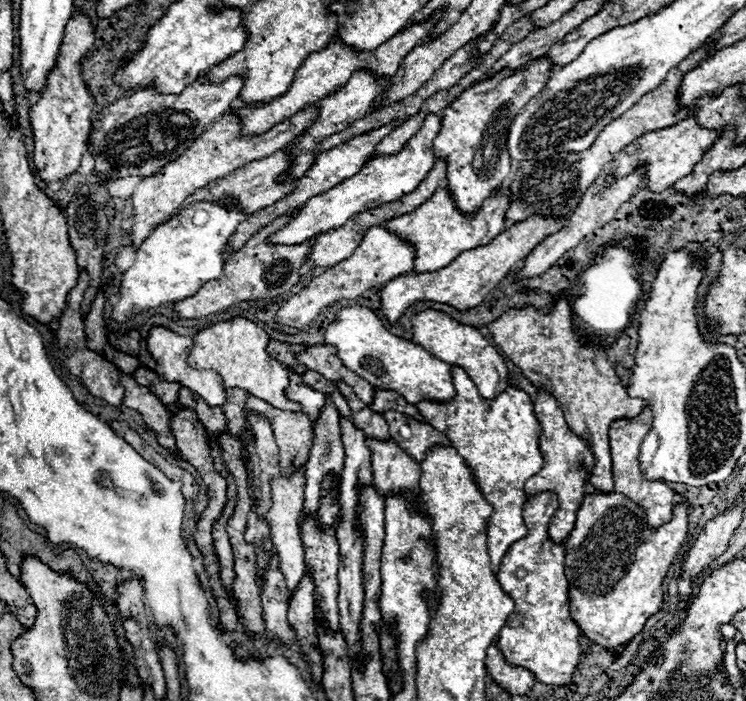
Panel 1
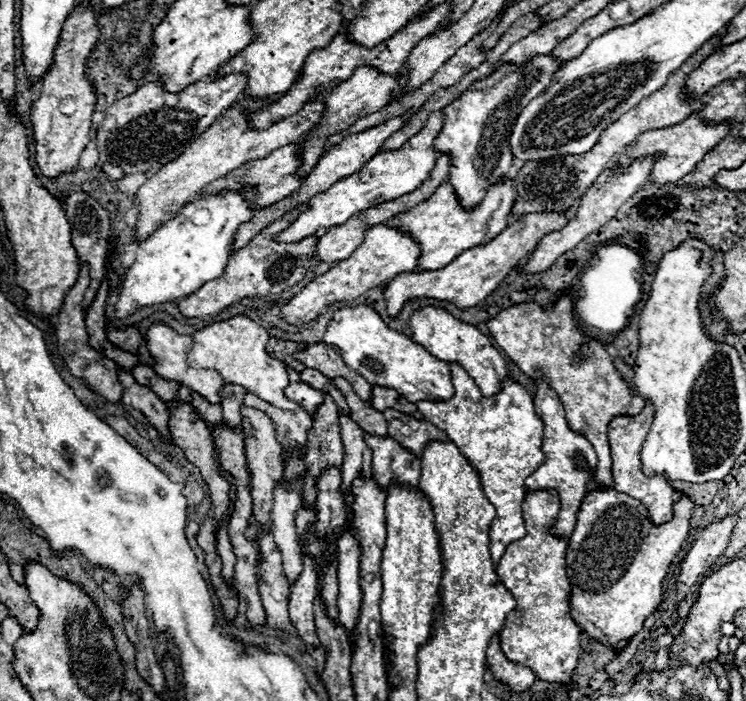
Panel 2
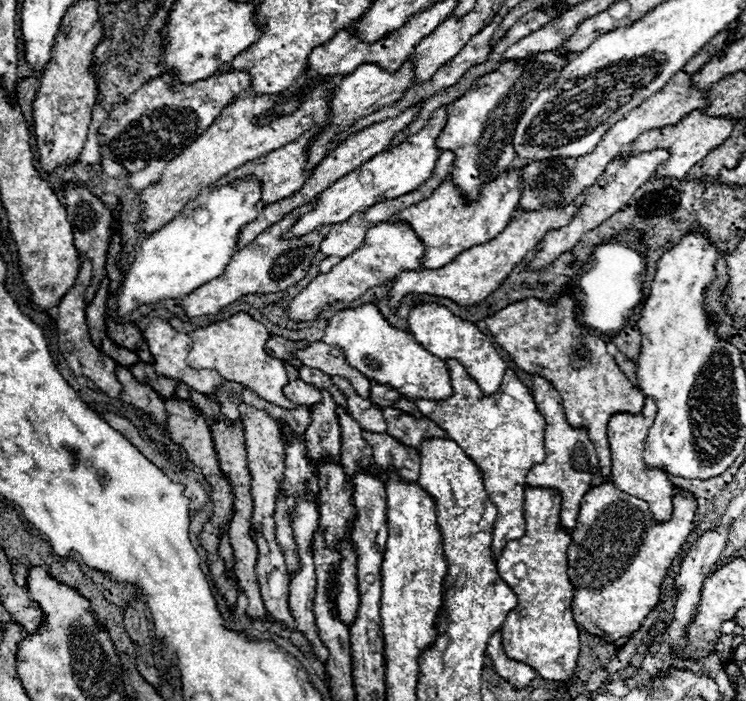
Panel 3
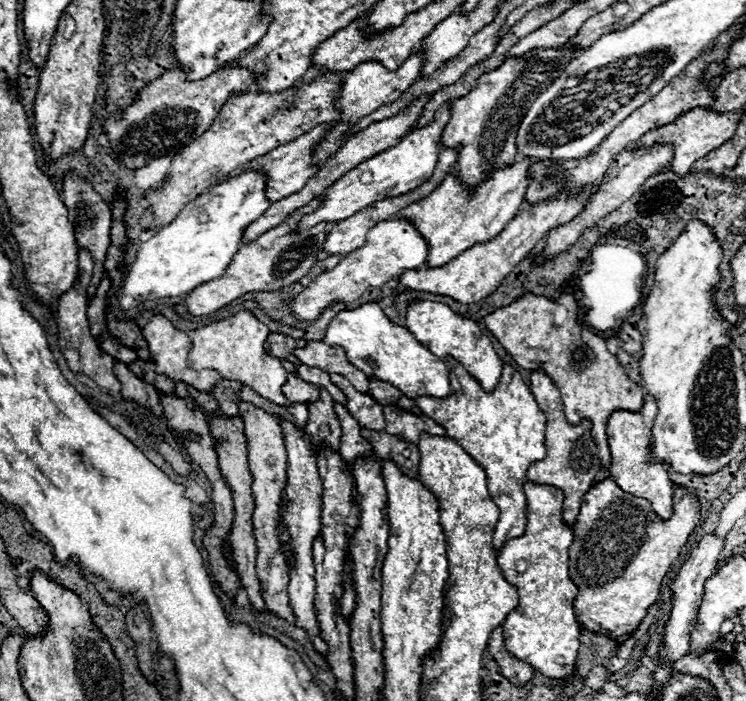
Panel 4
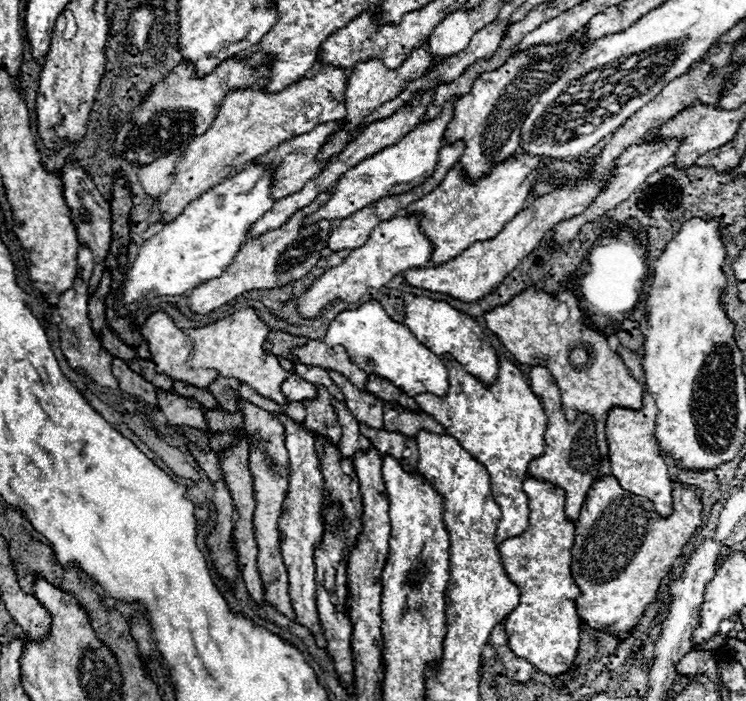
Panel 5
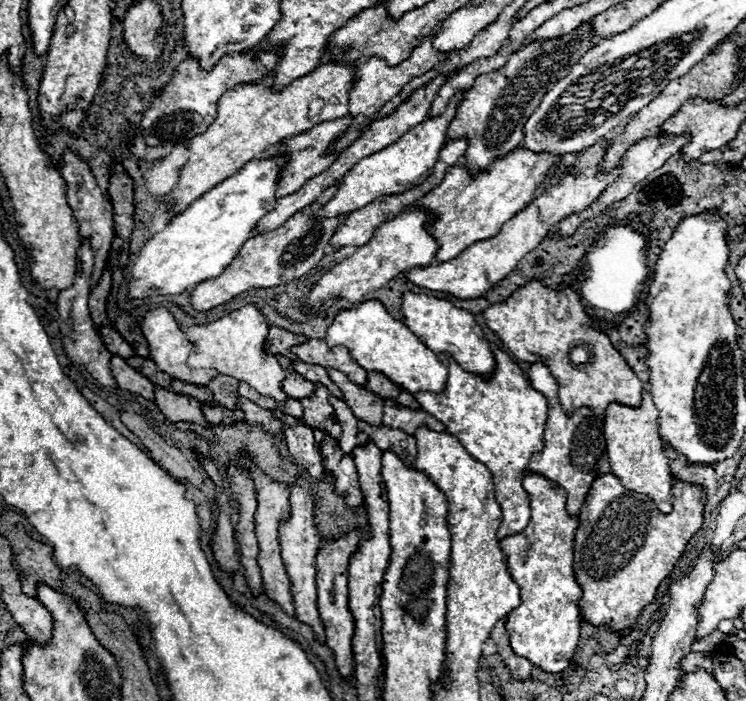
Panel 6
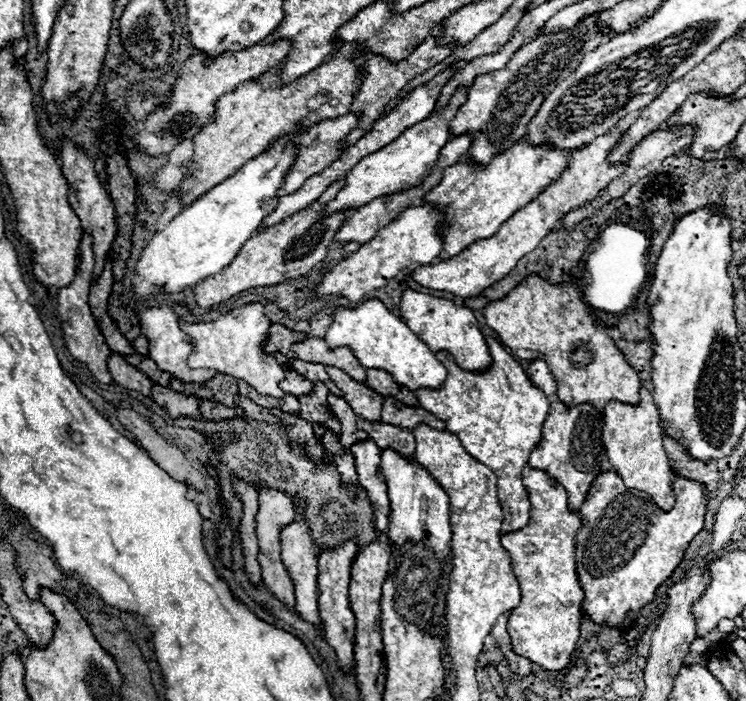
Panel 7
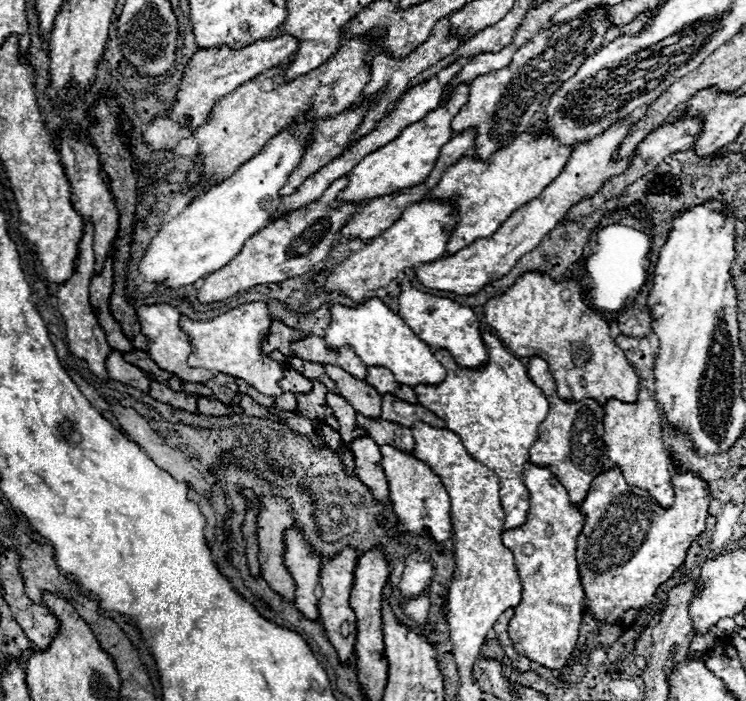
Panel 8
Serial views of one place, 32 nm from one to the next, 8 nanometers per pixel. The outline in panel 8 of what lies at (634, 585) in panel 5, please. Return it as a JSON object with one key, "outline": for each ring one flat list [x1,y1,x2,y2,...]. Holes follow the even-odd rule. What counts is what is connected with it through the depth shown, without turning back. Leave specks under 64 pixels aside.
{"outline":[[608,468,594,478,582,502,586,520,578,536,576,558,586,594,584,606,590,608,596,618,614,624,622,620,626,610,640,610,650,604,656,588,684,564,690,544,706,530,706,516,712,500,708,482,692,472,676,468,672,472,672,486,674,504,662,508,650,492,628,486,620,468]]}

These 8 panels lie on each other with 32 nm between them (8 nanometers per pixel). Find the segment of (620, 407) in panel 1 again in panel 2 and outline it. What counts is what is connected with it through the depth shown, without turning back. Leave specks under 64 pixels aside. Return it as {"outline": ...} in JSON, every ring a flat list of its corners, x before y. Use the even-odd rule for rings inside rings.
{"outline":[[562,298,562,304,558,304,554,308,542,308,536,302,514,304,514,306,502,310,502,314,498,312,498,316,488,320,486,326,488,326,490,334,494,336,496,344,510,356,510,360,524,374,528,374,530,378,546,380,550,384,550,388,554,388,558,392,562,406,564,406,564,412,566,412,568,426,572,430,584,432,586,438,592,442,596,454,598,454,598,466,596,466,594,480,600,486,612,486,612,458,610,458,610,446,608,446,608,422,620,414,636,416,644,408,644,398,632,394,632,388,626,384,622,374,616,370,612,358,608,356,606,346,600,340,590,338,580,328,576,328,572,300]]}

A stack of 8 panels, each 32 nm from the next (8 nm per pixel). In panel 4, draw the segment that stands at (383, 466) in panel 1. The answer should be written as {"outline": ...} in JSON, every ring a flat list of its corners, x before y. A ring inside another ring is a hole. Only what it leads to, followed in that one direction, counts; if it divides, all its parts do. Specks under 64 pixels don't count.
{"outline":[[362,428,362,436,372,444,374,452,380,460,392,458,404,474,408,474,410,478,418,476,420,454,414,444,402,440,400,436,394,436,388,432,376,432,376,430,368,430,368,428]]}

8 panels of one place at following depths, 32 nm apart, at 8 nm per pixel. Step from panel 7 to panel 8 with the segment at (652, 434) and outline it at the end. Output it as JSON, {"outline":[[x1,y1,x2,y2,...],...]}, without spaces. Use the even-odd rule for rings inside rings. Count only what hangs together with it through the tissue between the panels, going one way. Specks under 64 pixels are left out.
{"outline":[[638,386,638,400,634,404,626,404,622,400,610,398,606,402,606,448,610,460,622,470,624,478,632,486,644,486,662,506,670,506,674,502,672,490,672,466,668,452,662,440,662,424,660,424,660,408,648,388]]}

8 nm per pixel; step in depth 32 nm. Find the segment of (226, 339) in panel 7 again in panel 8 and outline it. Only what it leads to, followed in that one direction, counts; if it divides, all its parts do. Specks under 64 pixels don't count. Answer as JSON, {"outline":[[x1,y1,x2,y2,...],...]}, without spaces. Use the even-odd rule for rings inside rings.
{"outline":[[248,302,238,308,232,308,224,314,218,314,212,320,190,320,188,316,180,316,180,328,188,334,194,352,188,358,190,366,206,368,210,372,224,372,234,378,246,380,260,394,266,396,282,396,278,382,282,380,280,362,268,358,262,352,262,340,270,328,270,314,264,302]]}

